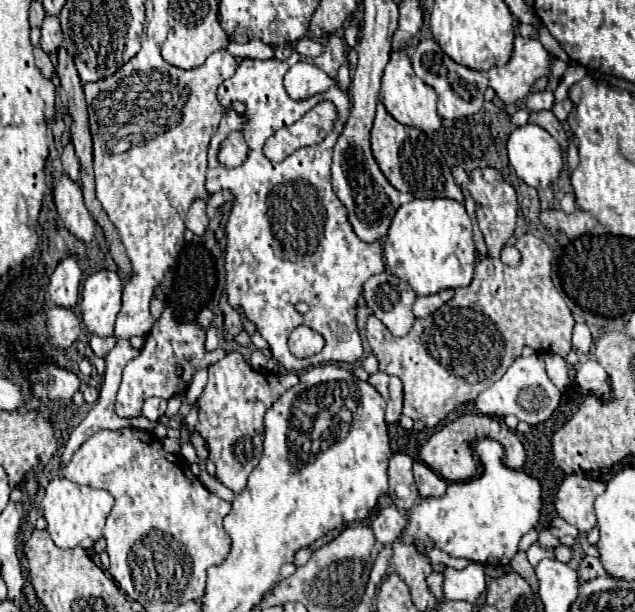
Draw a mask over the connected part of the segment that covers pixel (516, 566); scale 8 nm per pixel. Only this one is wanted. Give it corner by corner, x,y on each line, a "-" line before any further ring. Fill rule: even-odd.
519,551
511,561
509,561
509,569
513,573
519,573
529,585
533,591
537,591
537,577
535,577
535,571
531,567
531,563
527,561
527,555
523,551

